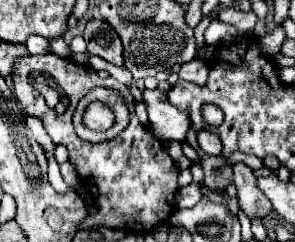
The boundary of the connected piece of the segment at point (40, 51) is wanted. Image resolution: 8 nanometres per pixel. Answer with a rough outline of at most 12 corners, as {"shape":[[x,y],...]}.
{"shape":[[39,35],[29,37],[25,47],[31,55],[51,51],[49,41]]}

